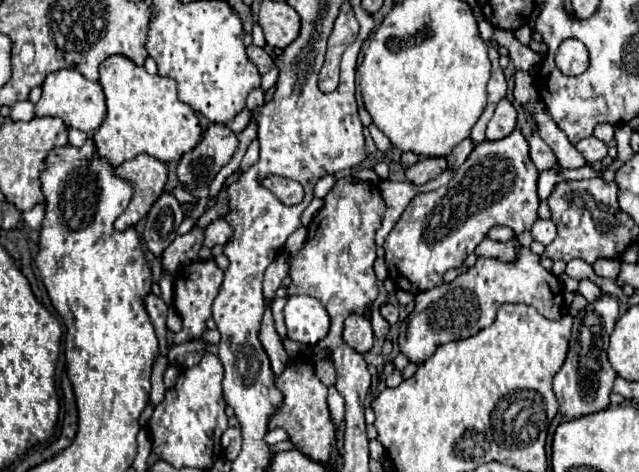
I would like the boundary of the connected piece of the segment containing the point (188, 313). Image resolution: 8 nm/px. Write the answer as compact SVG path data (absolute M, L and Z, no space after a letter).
M195 260L193 264L187 264L185 268L181 268L181 272L175 278L173 290L175 290L175 308L177 312L181 312L183 318L183 328L181 332L175 334L175 344L187 342L187 340L195 340L201 338L207 332L205 322L211 318L211 304L221 288L221 280L225 278L225 272L215 264L215 260Z

